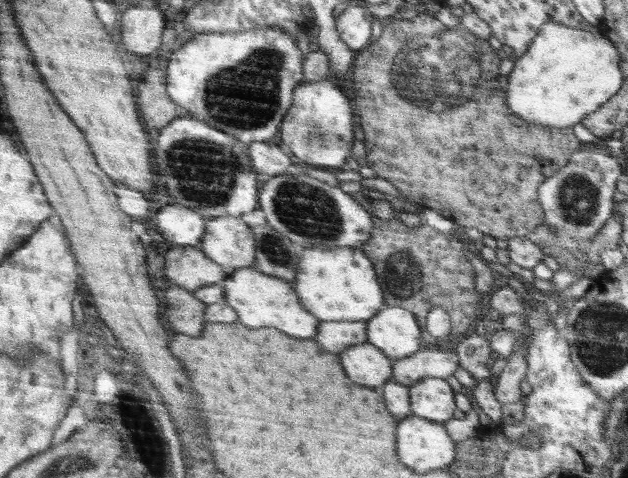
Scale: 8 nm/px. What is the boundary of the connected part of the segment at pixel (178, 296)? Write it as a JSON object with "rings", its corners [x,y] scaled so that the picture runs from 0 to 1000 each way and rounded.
{"rings":[[[272,596],[263,613],[263,669],[275,680],[279,699],[314,705],[326,686],[328,636],[311,623],[306,609]]]}

